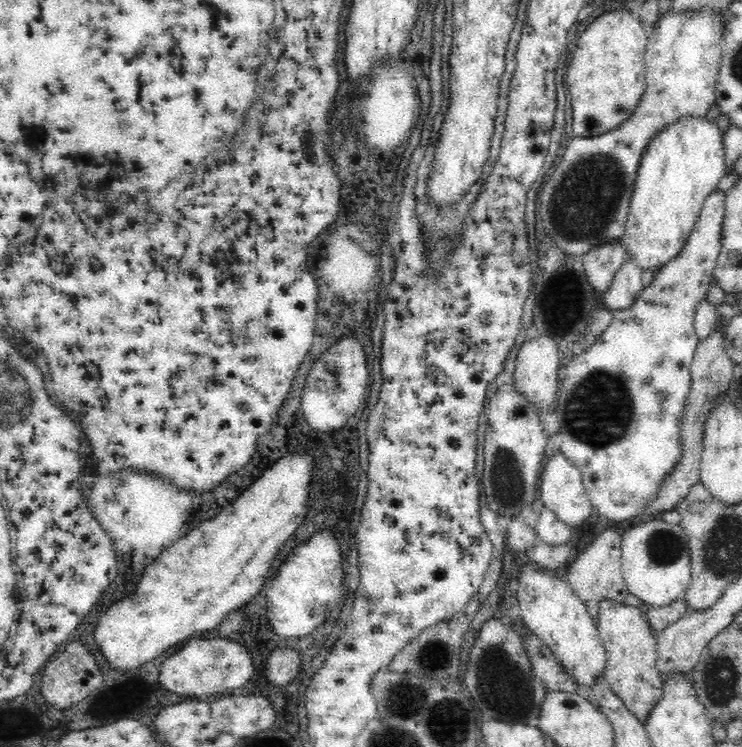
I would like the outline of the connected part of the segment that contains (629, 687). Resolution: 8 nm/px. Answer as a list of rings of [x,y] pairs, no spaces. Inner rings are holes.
[[[602,600],[599,607],[597,631],[606,651],[605,682],[620,699],[625,710],[646,727],[650,711],[663,696],[664,682],[655,670],[656,635],[638,607],[624,602]]]

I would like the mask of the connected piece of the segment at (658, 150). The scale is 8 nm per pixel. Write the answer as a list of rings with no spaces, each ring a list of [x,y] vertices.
[[[685,119],[666,126],[648,144],[638,168],[634,194],[621,244],[627,258],[641,272],[657,273],[676,258],[686,244],[703,202],[726,174],[722,137],[724,132],[704,119]]]

